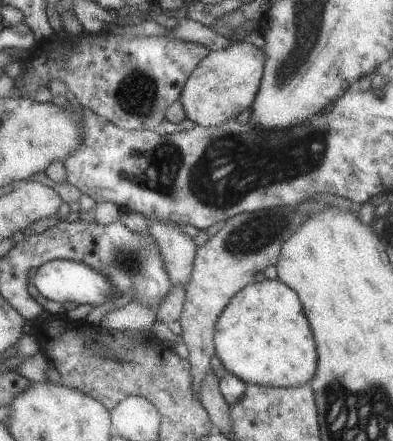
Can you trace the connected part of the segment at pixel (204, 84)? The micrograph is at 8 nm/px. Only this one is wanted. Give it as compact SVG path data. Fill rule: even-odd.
M250 40L232 42L224 49L211 51L196 65L196 69L186 79L179 101L186 118L195 124L216 127L234 119L251 107L264 71L263 49L256 47Z

